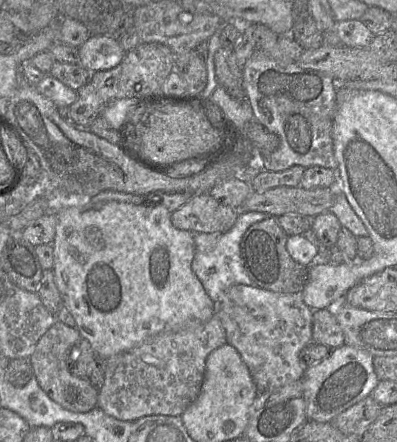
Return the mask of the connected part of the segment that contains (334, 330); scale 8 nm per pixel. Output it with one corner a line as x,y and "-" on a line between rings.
334,308
313,311
312,342
323,344
331,350
345,344
344,333
334,314

